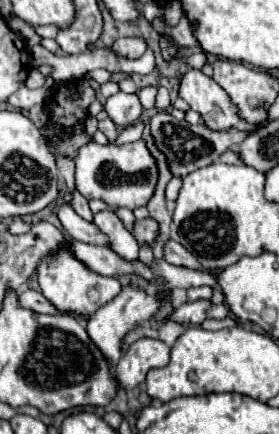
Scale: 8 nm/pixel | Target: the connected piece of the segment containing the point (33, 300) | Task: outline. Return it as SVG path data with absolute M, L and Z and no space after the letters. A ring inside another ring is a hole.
M20 290L18 294L18 304L22 308L28 308L32 312L38 312L38 314L60 314L56 312L56 308L52 308L52 304L48 304L48 300L44 300L42 292L34 292L34 290Z

